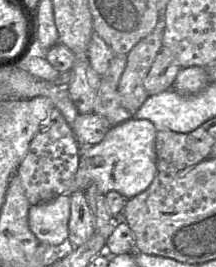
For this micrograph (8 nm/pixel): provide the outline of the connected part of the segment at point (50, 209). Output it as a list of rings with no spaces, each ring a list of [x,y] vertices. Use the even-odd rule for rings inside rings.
[[[70,194],[30,206],[28,225],[40,244],[64,247],[68,243]]]

